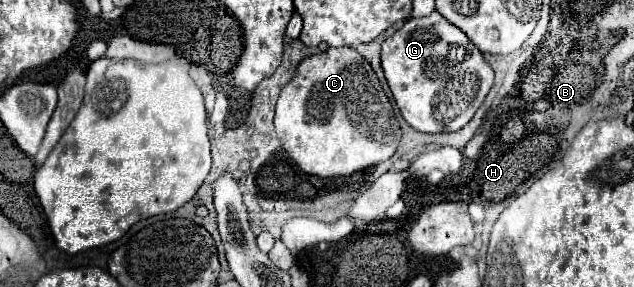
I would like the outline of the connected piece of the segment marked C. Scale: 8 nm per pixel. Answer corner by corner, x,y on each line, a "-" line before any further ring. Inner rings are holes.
329,48
327,52
309,56
299,64
295,78
281,90
275,110
275,130
285,152
295,160
295,164
303,172
319,178
351,176
385,162
395,154
401,140
401,128
385,90
369,62
353,48

